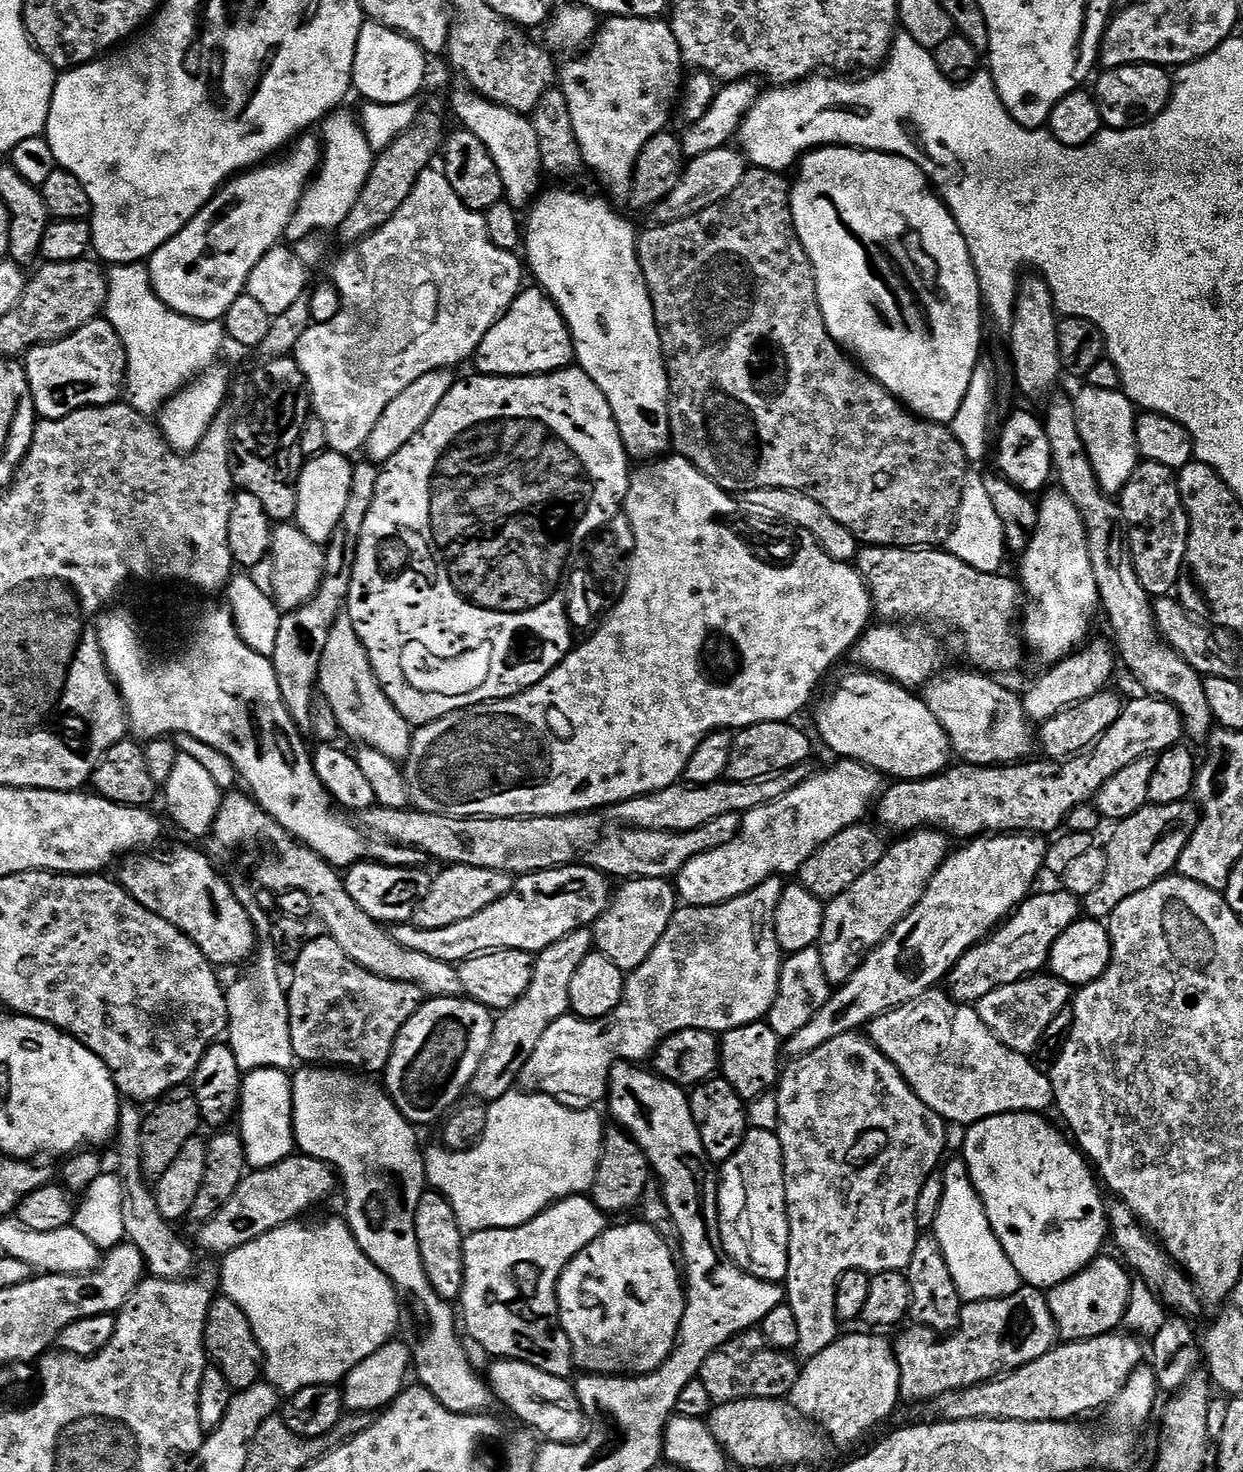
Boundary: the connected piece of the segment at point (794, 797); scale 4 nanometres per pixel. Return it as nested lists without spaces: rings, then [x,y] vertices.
[[[841,759],[825,772],[809,775],[790,794],[743,813],[738,834],[726,846],[698,854],[674,877],[676,895],[685,905],[709,908],[754,890],[771,876],[788,878],[834,834],[861,823],[881,795],[881,773],[855,760]]]

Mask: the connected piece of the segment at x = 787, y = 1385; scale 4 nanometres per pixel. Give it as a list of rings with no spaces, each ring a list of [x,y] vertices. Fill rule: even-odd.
[[[759,1330],[739,1332],[730,1338],[718,1350],[706,1358],[698,1379],[716,1404],[738,1402],[746,1398],[763,1400],[784,1400],[791,1397],[794,1386],[800,1377],[801,1365],[796,1364],[797,1357],[792,1352],[783,1352],[770,1342]]]

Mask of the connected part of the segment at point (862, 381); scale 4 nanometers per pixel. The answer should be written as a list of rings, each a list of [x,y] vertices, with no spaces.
[[[749,167],[748,172],[738,186],[738,190],[734,190],[734,194],[730,194],[730,198],[726,198],[722,202],[718,202],[714,206],[702,210],[697,216],[691,216],[685,220],[675,220],[673,224],[657,223],[655,225],[656,228],[648,228],[645,232],[643,229],[639,233],[638,247],[640,249],[640,265],[642,266],[642,274],[646,278],[646,286],[652,295],[656,325],[660,331],[660,341],[662,342],[662,350],[664,351],[664,364],[668,368],[668,391],[670,393],[668,405],[670,406],[672,448],[679,455],[685,456],[702,474],[710,477],[722,491],[729,494],[743,494],[750,490],[781,488],[782,490],[798,490],[802,494],[814,498],[814,502],[818,502],[818,506],[822,506],[822,510],[826,510],[826,514],[830,514],[830,518],[834,518],[834,522],[842,522],[842,526],[846,526],[846,530],[850,530],[850,534],[854,534],[861,545],[871,546],[873,548],[931,548],[933,546],[943,545],[947,541],[950,533],[952,533],[952,525],[956,522],[956,515],[962,502],[964,483],[970,471],[970,461],[966,450],[962,450],[962,446],[958,442],[956,435],[952,433],[951,427],[929,424],[928,421],[921,420],[920,417],[912,415],[905,405],[901,404],[896,397],[890,395],[873,376],[869,376],[860,367],[859,363],[849,353],[845,352],[837,344],[835,338],[826,330],[826,322],[822,318],[822,310],[818,306],[818,290],[816,289],[814,270],[812,269],[810,258],[806,254],[806,250],[796,233],[794,218],[792,217],[792,193],[790,191],[789,181],[786,182],[784,179],[785,177],[779,172],[771,172],[765,168]]]

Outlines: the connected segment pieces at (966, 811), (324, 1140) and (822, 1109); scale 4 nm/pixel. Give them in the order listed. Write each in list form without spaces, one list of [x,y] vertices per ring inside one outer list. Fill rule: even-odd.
[[[1140,694],[1137,700],[1128,700],[1124,705],[1122,714],[1118,718],[1118,722],[1114,722],[1114,726],[1110,726],[1110,730],[1100,740],[1097,740],[1087,752],[1077,754],[1071,758],[1065,759],[1063,762],[1053,762],[1047,758],[1040,758],[1037,764],[1033,762],[1017,762],[1015,764],[1005,764],[1003,766],[977,766],[975,764],[966,764],[963,762],[957,763],[955,766],[949,767],[947,770],[940,773],[939,776],[929,776],[927,780],[901,780],[893,783],[893,788],[883,793],[879,797],[878,803],[874,808],[874,816],[881,820],[879,823],[883,825],[889,833],[900,832],[896,834],[911,834],[919,832],[922,828],[935,828],[945,834],[956,836],[968,836],[967,838],[979,838],[985,834],[1049,834],[1055,833],[1056,827],[1063,825],[1067,821],[1068,815],[1075,810],[1076,807],[1084,805],[1091,805],[1095,801],[1096,795],[1102,790],[1102,786],[1106,786],[1106,782],[1110,782],[1110,778],[1114,778],[1114,774],[1118,774],[1118,770],[1126,770],[1126,766],[1130,766],[1130,762],[1138,762],[1138,758],[1143,756],[1152,756],[1165,752],[1166,749],[1172,748],[1175,744],[1181,743],[1185,739],[1186,733],[1184,731],[1184,719],[1172,703],[1168,700],[1161,700],[1159,696],[1151,694]]]
[[[300,1066],[295,1069],[292,1080],[292,1129],[296,1135],[296,1148],[305,1156],[313,1156],[322,1162],[331,1164],[338,1173],[339,1183],[344,1188],[348,1199],[346,1219],[358,1246],[386,1274],[402,1293],[403,1303],[412,1311],[412,1336],[410,1351],[414,1376],[419,1383],[446,1410],[455,1412],[474,1412],[484,1414],[494,1404],[491,1388],[468,1361],[468,1352],[460,1341],[461,1329],[458,1327],[458,1316],[452,1313],[453,1305],[443,1300],[436,1293],[434,1286],[426,1278],[422,1266],[422,1254],[418,1250],[416,1233],[416,1211],[418,1202],[426,1190],[424,1175],[424,1152],[420,1140],[416,1137],[417,1129],[398,1110],[391,1096],[375,1079],[352,1070],[341,1070],[335,1066]]]
[[[847,1032],[838,1038],[830,1038],[826,1046],[818,1046],[818,1050],[810,1050],[810,1054],[795,1057],[792,1064],[780,1073],[778,1087],[774,1095],[778,1102],[778,1118],[780,1125],[776,1128],[776,1135],[780,1138],[782,1158],[784,1159],[784,1177],[786,1178],[786,1202],[788,1203],[788,1221],[790,1222],[790,1242],[788,1243],[788,1279],[786,1281],[786,1303],[794,1310],[794,1318],[798,1322],[798,1346],[795,1351],[801,1357],[811,1358],[822,1354],[826,1346],[830,1346],[838,1338],[838,1321],[834,1294],[843,1272],[858,1270],[875,1274],[878,1272],[904,1272],[910,1258],[914,1255],[916,1240],[922,1234],[922,1229],[916,1223],[918,1210],[918,1194],[922,1194],[922,1186],[926,1186],[928,1179],[941,1167],[945,1159],[944,1147],[948,1144],[949,1125],[902,1078],[898,1066],[886,1058],[872,1045],[867,1035]]]

